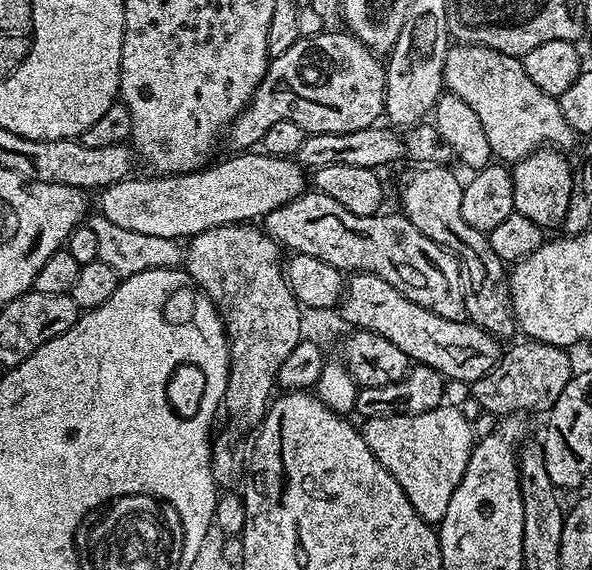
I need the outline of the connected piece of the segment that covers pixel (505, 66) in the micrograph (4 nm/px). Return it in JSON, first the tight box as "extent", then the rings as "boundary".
{"extent":[444,43,574,162],"boundary":[[[457,43],[446,54],[444,87],[458,94],[478,114],[478,122],[486,130],[486,142],[490,142],[497,161],[515,162],[548,145],[568,150],[572,144],[574,133],[566,118],[562,118],[557,97],[538,90],[530,82],[521,57],[490,50],[483,44]]]}

